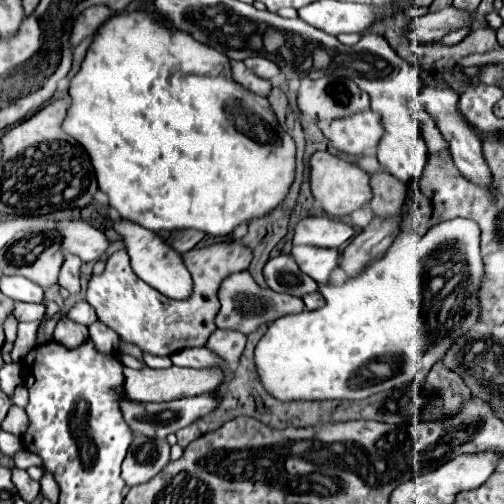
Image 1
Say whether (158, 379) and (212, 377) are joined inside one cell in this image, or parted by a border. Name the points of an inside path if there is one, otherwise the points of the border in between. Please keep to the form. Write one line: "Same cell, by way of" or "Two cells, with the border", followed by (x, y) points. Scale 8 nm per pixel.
Same cell, by way of (186, 387)

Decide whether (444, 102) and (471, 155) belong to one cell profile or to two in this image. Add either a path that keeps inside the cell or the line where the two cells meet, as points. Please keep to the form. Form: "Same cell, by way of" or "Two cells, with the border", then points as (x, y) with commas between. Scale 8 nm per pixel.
Same cell, by way of (464, 149)

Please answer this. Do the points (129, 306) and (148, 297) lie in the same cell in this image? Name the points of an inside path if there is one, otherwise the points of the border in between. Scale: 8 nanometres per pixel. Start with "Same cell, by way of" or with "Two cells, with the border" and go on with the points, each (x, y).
Same cell, by way of (138, 303)

